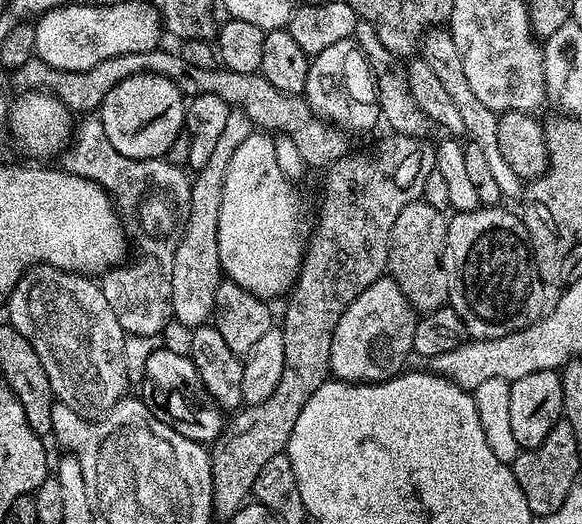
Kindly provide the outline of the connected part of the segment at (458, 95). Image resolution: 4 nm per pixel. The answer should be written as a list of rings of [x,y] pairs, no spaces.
[[[435,26],[423,35],[420,45],[420,58],[424,62],[428,62],[428,66],[432,66],[436,78],[440,78],[444,90],[452,97],[456,111],[460,113],[460,118],[464,121],[465,135],[470,136],[469,139],[473,144],[480,146],[481,152],[484,153],[484,159],[488,161],[492,179],[496,182],[496,186],[500,186],[503,197],[507,201],[509,199],[514,200],[517,196],[519,199],[524,192],[524,181],[518,177],[516,170],[512,170],[512,166],[508,166],[508,162],[504,162],[504,154],[500,154],[498,116],[487,106],[484,106],[476,98],[471,87],[468,86],[467,76],[463,71],[463,63],[460,62],[459,51],[456,50],[456,45],[445,27]]]

